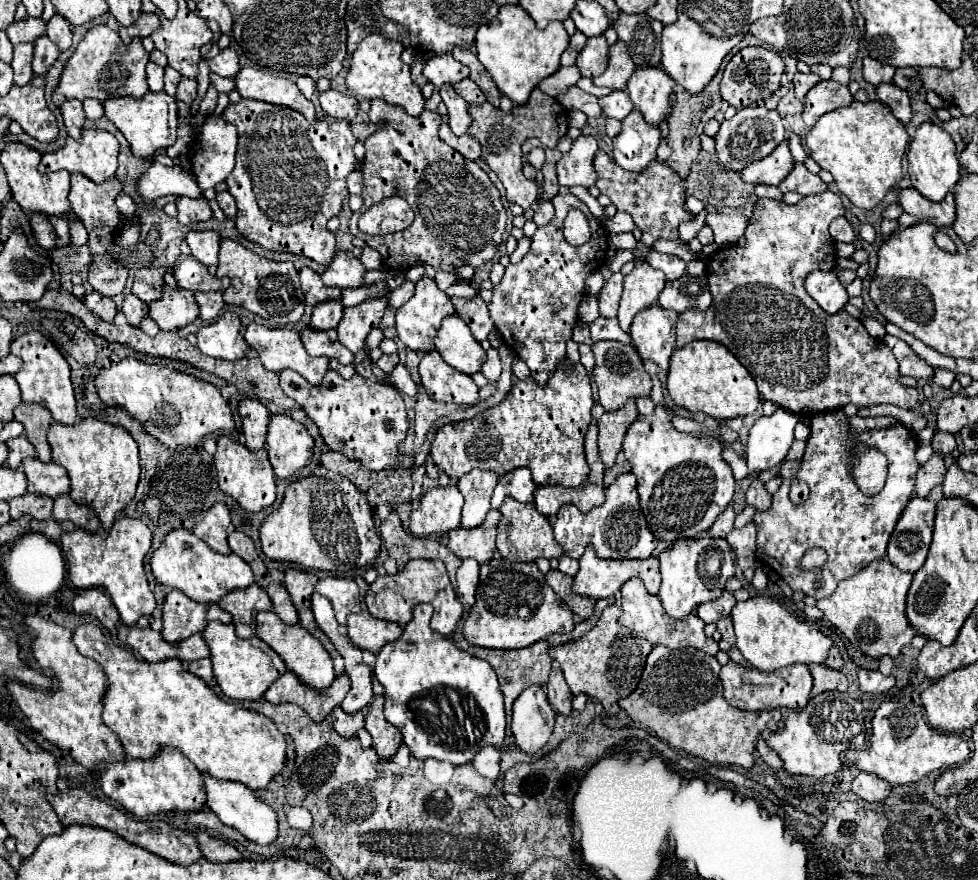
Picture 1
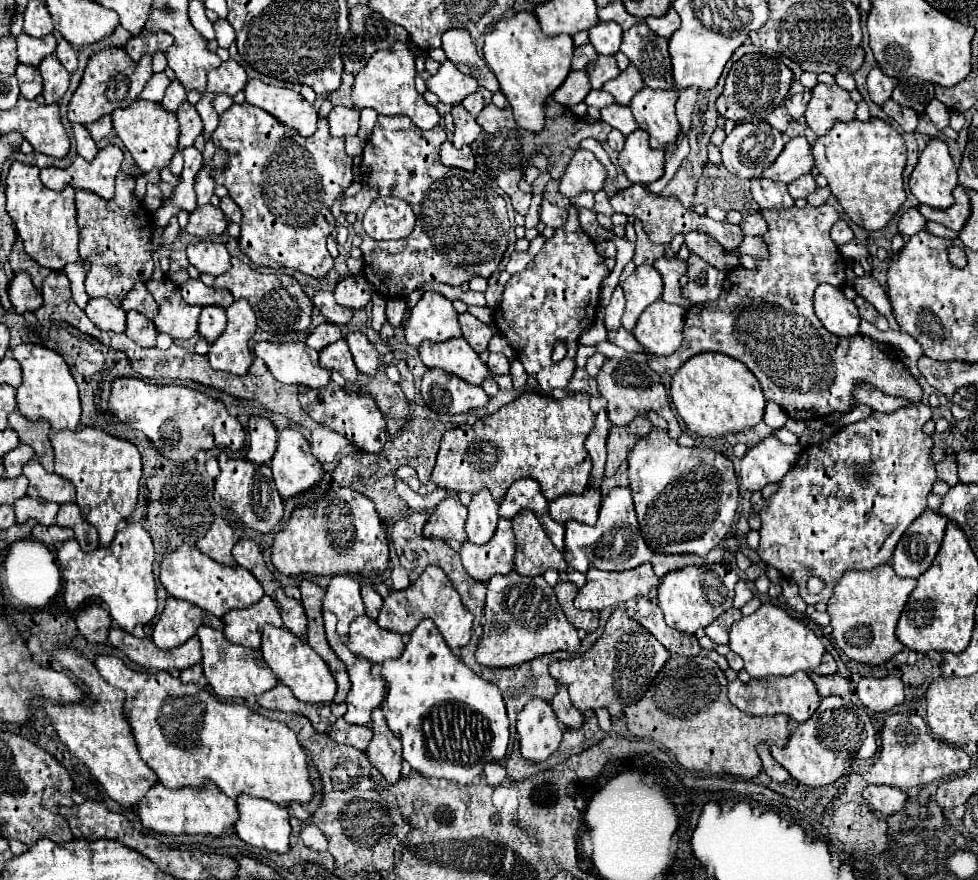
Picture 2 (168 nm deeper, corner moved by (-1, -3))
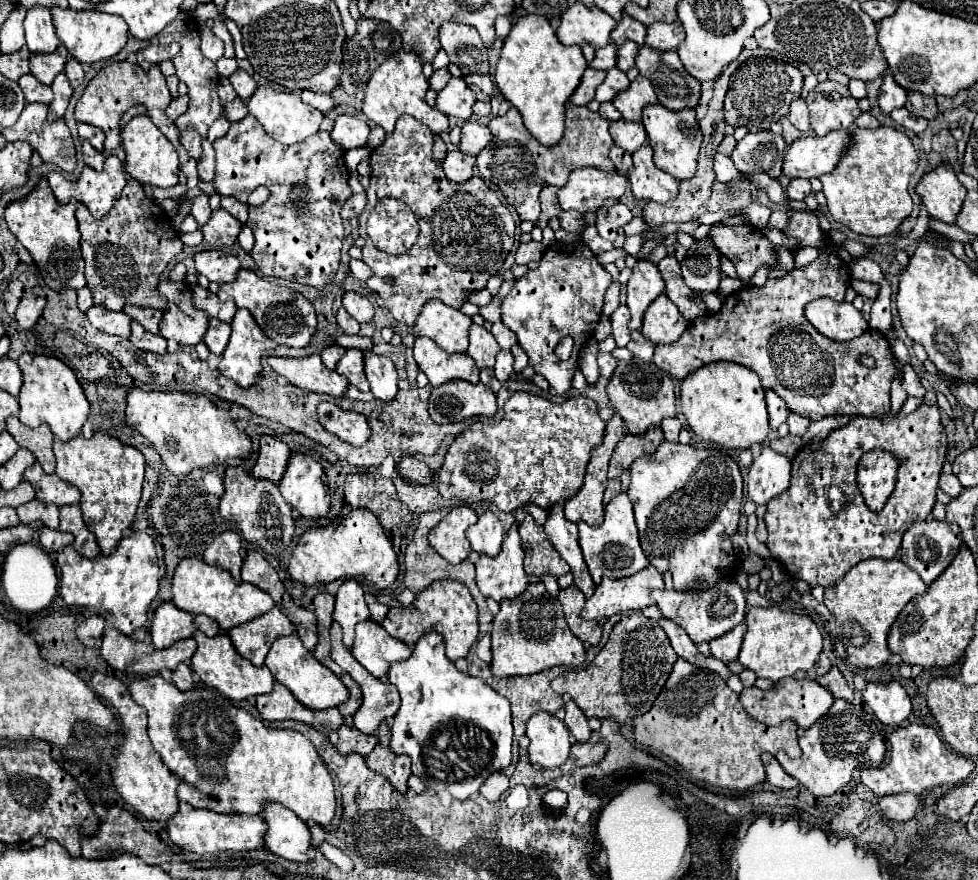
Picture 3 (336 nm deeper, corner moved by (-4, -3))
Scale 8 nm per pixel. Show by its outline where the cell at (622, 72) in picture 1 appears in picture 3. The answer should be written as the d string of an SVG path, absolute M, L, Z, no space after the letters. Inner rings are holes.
M638 75L638 79L630 83L628 91L622 91L620 95L616 95L616 99L612 103L626 121L640 121L642 109L646 105L658 103L658 99L652 89L652 83L648 79L644 79L642 75Z

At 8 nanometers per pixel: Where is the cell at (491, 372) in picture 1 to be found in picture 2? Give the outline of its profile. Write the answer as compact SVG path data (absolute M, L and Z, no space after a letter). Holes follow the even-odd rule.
M489 353L489 361L487 361L489 369L497 375L505 375L509 373L509 361L503 353Z

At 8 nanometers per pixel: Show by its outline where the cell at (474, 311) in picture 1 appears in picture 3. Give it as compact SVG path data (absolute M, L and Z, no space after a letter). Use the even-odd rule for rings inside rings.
M480 325L470 327L470 347L468 355L474 359L478 369L494 369L496 355L500 351L500 345L492 337L490 331L486 331Z

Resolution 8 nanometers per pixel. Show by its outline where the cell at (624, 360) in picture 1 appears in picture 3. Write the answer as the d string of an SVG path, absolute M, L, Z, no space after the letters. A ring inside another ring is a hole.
M640 359L632 361L620 361L608 387L608 397L616 409L616 413L622 415L624 425L628 433L632 435L644 435L648 427L658 427L662 419L676 417L676 405L674 405L674 383L668 377L666 371L656 367L654 363L644 363Z

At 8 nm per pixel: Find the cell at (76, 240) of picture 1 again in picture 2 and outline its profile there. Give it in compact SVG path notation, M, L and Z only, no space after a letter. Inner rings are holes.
M13 161L7 173L7 213L15 221L15 229L25 243L25 253L41 267L63 271L65 265L81 261L79 257L79 227L75 215L75 191L65 187L63 191L45 189L39 179L39 167Z

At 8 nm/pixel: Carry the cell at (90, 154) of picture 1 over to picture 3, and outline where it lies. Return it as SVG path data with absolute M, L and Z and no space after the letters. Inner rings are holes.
M108 155L106 163L104 163L104 171L92 171L90 167L84 167L78 181L66 181L66 177L62 177L60 173L48 173L48 185L58 203L68 203L70 199L76 199L88 207L88 211L92 213L94 219L102 219L118 201L118 197L126 185L126 173L124 173L122 161L116 155Z

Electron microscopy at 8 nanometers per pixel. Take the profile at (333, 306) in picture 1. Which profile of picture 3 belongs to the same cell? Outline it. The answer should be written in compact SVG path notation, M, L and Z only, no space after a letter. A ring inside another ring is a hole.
M328 345L324 351L322 351L322 361L324 361L324 365L330 369L330 371L334 371L334 367L336 367L336 363L340 361L340 357L346 353L346 349L342 349L342 347L338 347L338 345Z

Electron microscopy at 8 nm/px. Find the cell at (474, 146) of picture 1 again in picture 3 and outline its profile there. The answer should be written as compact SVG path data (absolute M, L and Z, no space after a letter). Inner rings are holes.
M450 151L446 161L444 161L444 173L448 181L454 183L464 183L466 179L472 177L472 167L474 167L476 159L472 159L472 155L464 155L462 151Z

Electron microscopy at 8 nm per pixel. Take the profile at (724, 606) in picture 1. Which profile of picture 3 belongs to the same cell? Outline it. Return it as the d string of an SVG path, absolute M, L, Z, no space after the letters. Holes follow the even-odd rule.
M744 623L736 625L728 635L722 635L720 639L714 639L710 643L710 655L724 661L724 663L736 661L738 655L740 655L742 639L744 639Z

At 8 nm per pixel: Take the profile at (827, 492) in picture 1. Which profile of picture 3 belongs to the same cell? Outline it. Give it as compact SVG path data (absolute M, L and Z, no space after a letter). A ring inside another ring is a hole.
M920 405L916 411L908 413L906 417L892 419L892 421L880 421L870 417L854 417L848 425L836 429L828 439L822 443L808 443L794 455L794 467L792 467L792 485L790 489L772 499L768 503L764 523L768 527L768 549L778 559L786 571L810 587L822 585L830 587L836 581L840 581L856 563L880 557L880 559L892 559L896 551L900 549L902 535L906 529L916 521L926 521L932 513L932 507L936 503L936 489L938 489L938 477L942 471L942 463L946 459L946 431L940 423L940 409L932 405ZM870 449L886 449L896 453L902 463L898 471L896 489L890 495L886 507L880 513L872 513L862 495L856 487L856 463L862 453Z

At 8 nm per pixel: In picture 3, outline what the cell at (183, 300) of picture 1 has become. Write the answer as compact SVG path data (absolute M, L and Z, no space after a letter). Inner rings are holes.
M160 281L158 291L168 299L168 311L160 321L160 335L164 339L174 339L178 345L196 345L202 341L208 329L208 315L192 305L192 287L186 281Z

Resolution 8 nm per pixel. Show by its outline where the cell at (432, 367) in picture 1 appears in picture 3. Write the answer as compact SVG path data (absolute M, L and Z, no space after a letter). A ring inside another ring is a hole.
M452 381L452 383L444 383L444 387L432 389L432 395L430 395L430 417L436 423L460 423L460 421L474 417L474 415L482 415L482 417L492 419L496 415L496 409L498 409L496 395L484 383L472 385L468 381Z

